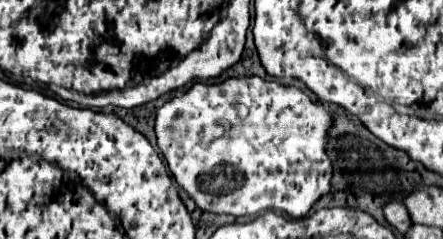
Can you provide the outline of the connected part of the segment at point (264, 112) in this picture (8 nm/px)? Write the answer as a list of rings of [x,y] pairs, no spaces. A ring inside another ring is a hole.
[[[260,77],[226,79],[220,85],[196,83],[182,97],[174,97],[164,103],[156,119],[160,119],[156,121],[158,147],[166,157],[170,173],[204,211],[228,215],[254,215],[264,209],[280,209],[290,217],[298,219],[304,217],[310,207],[330,191],[332,161],[326,155],[326,137],[328,129],[332,127],[332,115],[324,107],[314,105],[310,97],[304,95],[298,87],[284,87],[276,81],[264,81]],[[234,103],[248,107],[246,121],[232,121],[225,115],[227,107],[234,107]],[[214,135],[228,135],[228,138],[222,145],[222,141],[214,141]],[[225,163],[230,165],[230,169],[222,169],[222,164]]]

